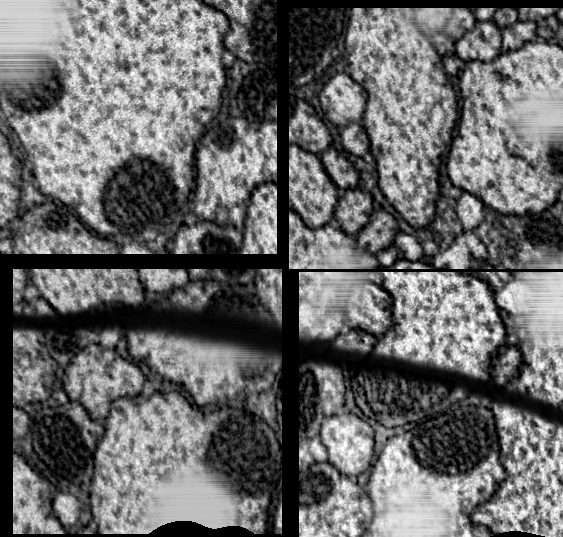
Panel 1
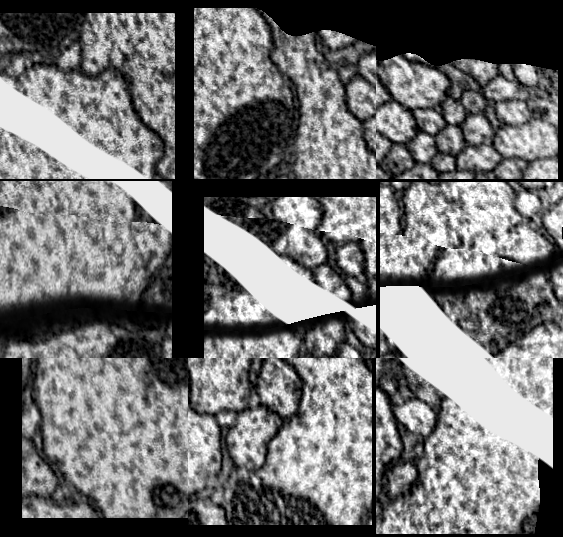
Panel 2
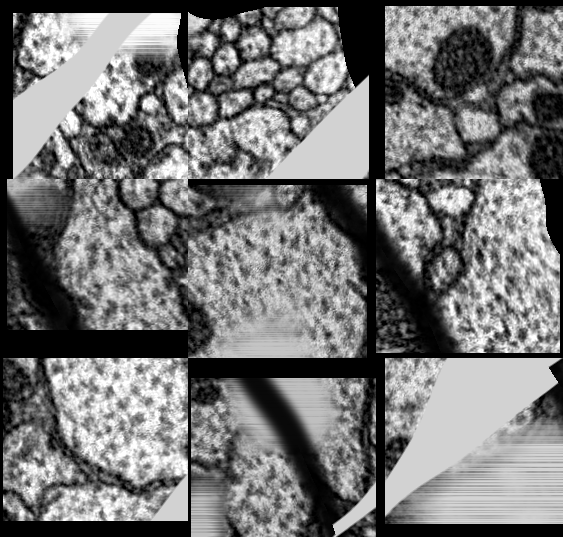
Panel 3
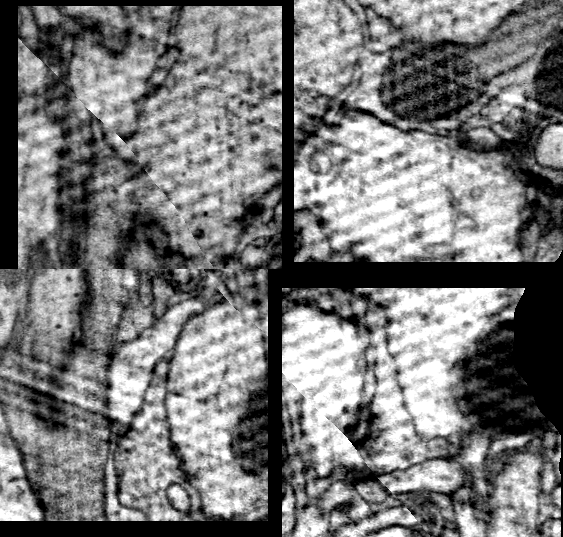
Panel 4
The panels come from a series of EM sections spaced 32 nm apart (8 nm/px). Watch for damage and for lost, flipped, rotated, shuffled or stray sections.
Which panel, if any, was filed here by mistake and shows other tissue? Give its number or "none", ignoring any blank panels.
4

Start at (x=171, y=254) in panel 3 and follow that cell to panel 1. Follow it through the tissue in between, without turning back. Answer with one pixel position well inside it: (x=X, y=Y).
(x=445, y=47)

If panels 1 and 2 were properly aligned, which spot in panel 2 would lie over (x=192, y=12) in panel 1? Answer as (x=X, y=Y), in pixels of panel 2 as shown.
(x=130, y=130)

